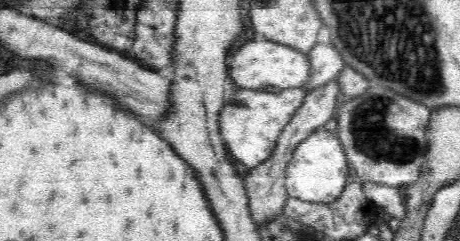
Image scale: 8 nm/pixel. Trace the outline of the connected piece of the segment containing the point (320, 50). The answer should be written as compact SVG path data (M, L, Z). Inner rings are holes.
M317 43L310 50L308 56L312 70L311 74L309 74L309 82L303 84L305 92L323 86L330 80L337 79L339 73L346 67L343 57L333 44Z

